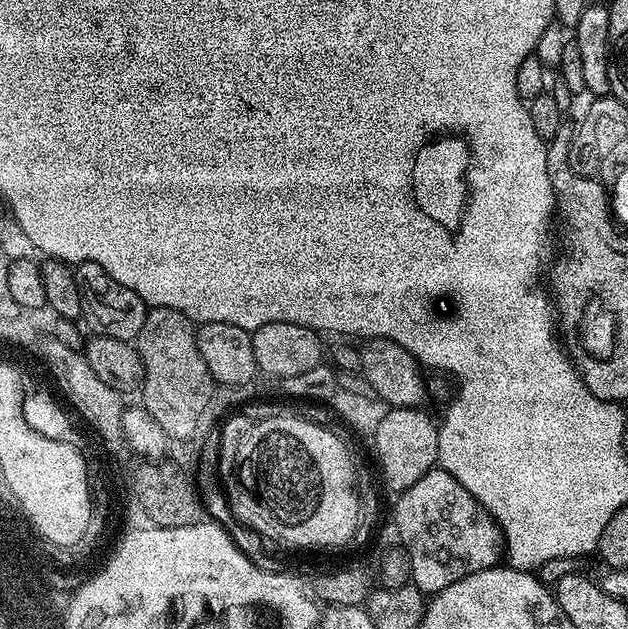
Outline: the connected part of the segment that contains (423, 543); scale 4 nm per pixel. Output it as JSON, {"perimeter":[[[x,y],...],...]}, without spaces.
{"perimeter":[[[433,468],[423,475],[423,479],[419,479],[419,483],[411,483],[411,487],[407,487],[407,491],[403,491],[396,500],[393,517],[397,520],[400,544],[410,557],[412,584],[422,593],[441,594],[445,588],[458,583],[465,576],[496,566],[502,560],[505,537],[493,516],[474,499],[467,487],[463,487],[463,483],[456,481],[445,469]]]}

